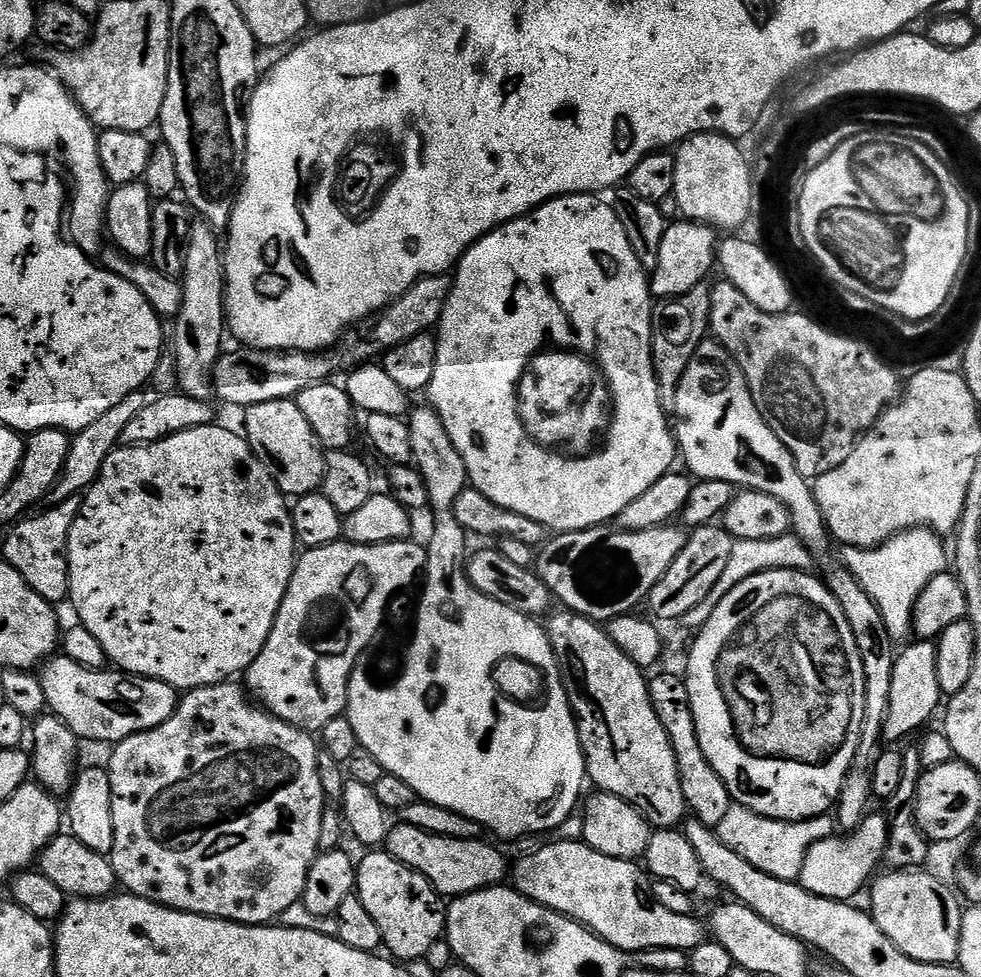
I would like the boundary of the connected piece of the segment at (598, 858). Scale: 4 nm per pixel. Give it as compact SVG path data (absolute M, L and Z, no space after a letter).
M560 840L557 844L548 844L545 848L538 849L532 857L522 857L510 872L510 880L516 891L534 903L549 908L551 912L560 912L584 925L585 928L592 929L606 943L619 948L625 954L648 952L651 948L669 948L672 952L688 954L705 942L706 928L701 921L700 925L692 916L671 912L666 905L659 904L648 893L649 877L639 863L610 858L606 854L595 852L589 844L576 840Z

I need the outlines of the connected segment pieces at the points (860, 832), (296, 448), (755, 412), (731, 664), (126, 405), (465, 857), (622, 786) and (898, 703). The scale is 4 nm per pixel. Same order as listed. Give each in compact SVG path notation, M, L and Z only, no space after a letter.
M865 815L860 825L847 833L845 840L839 840L836 834L827 840L814 842L806 854L798 879L799 887L810 894L821 896L827 900L851 901L877 875L881 867L884 851L888 849L888 818L887 815Z
M295 399L258 402L243 409L242 416L242 432L248 445L270 470L285 497L295 498L321 491L326 474L326 449L318 434L314 434L314 426L306 422L306 414L298 410Z
M705 339L698 346L694 358L690 358L690 366L686 366L686 374L682 374L674 409L674 435L682 464L684 460L683 467L696 480L730 482L737 489L761 492L778 498L778 502L782 502L788 511L791 531L807 546L809 552L819 554L827 550L830 533L822 518L822 510L818 510L812 484L804 480L802 474L798 474L790 450L786 450L778 434L774 434L774 430L770 430L770 426L762 418L758 406L754 406L754 398L742 370L736 365L736 359L715 339Z
M770 570L754 574L746 578L746 582L734 586L734 590L730 590L730 594L718 602L714 614L710 614L704 627L695 636L686 671L694 726L698 730L702 754L706 754L718 778L722 778L733 801L754 810L760 816L769 816L771 820L813 820L816 816L831 813L839 801L844 779L858 750L866 710L866 678L862 674L862 658L858 654L854 634L850 634L850 622L846 622L846 614L842 614L842 606L838 606L827 583L821 577L819 580L816 574L794 570Z
M141 390L126 394L126 398L122 398L122 402L118 402L118 406L106 410L106 414L102 414L102 418L98 418L98 422L90 422L90 426L86 426L81 432L75 433L71 437L70 454L59 482L52 487L52 492L48 496L47 503L49 505L61 504L72 496L87 493L93 482L100 477L100 471L106 458L115 452L120 444L122 430L126 430L126 425L150 403L150 396L147 396L146 393L147 391Z
M403 822L389 827L386 850L398 862L410 866L415 872L421 872L425 878L432 883L436 891L444 898L455 898L458 896L468 896L472 892L480 892L483 888L494 888L501 883L500 880L509 875L510 864L504 861L504 856L492 844L487 844L484 838L475 840L459 840L449 836L435 836L426 830L418 830L414 826Z
M567 610L551 616L547 617L546 631L576 715L587 779L593 780L599 791L630 802L653 829L672 830L683 825L688 804L678 778L678 762L670 738L654 714L645 673L618 650L597 621Z
M917 639L915 643L909 648L902 649L901 652L899 649L894 662L894 682L890 682L890 706L884 723L885 741L900 740L911 732L919 733L925 727L923 724L935 714L940 700L942 704L935 643L922 639Z

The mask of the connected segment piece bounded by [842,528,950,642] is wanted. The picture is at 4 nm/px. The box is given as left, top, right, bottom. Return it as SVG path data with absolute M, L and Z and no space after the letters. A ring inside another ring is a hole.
M911 528L909 532L900 532L897 536L891 536L889 540L884 544L879 544L877 548L845 547L843 549L843 567L852 573L853 578L860 583L861 590L871 598L893 641L900 642L904 635L909 635L912 632L912 611L924 587L934 578L938 578L938 574L949 571L950 556L946 551L946 544L944 548L944 544L940 540L943 539L931 528Z

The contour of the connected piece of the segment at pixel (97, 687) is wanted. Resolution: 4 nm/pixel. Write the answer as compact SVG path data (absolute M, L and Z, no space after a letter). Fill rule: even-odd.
M56 654L39 669L38 679L47 711L56 716L81 741L101 740L115 746L139 732L162 726L174 714L177 689L149 676L134 676L123 670L78 666L70 657Z

